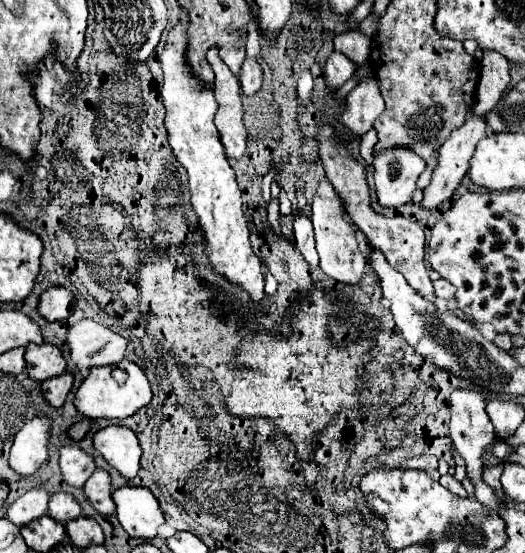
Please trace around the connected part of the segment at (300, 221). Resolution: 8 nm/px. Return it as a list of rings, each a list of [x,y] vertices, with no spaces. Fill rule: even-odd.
[[[305,214],[295,216],[293,232],[295,232],[295,244],[297,244],[297,248],[301,250],[303,258],[307,260],[309,268],[319,266],[317,250],[315,250],[315,244],[313,244],[313,224],[311,224],[309,216],[305,216]]]

